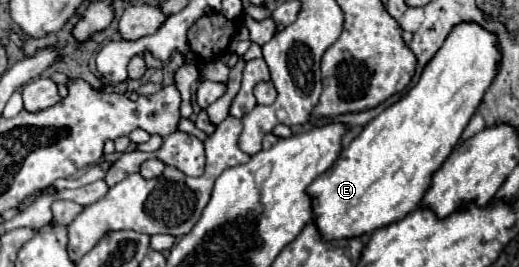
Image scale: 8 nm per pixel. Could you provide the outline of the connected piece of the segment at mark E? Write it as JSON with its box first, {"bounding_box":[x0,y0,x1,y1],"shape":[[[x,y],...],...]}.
{"bounding_box":[308,22,500,240],"shape":[[[460,22],[450,30],[444,46],[440,46],[440,50],[432,56],[432,62],[424,66],[418,84],[366,124],[350,146],[344,148],[348,150],[348,158],[338,158],[310,184],[308,194],[314,198],[314,218],[324,240],[366,236],[390,222],[404,218],[420,206],[432,184],[432,176],[450,156],[470,118],[478,110],[484,92],[490,88],[496,76],[500,60],[500,40],[494,32],[476,22]]]}

